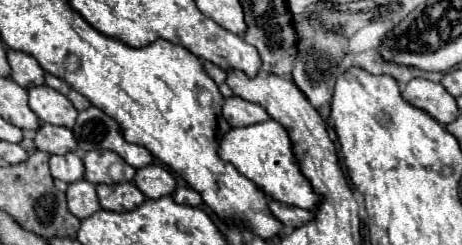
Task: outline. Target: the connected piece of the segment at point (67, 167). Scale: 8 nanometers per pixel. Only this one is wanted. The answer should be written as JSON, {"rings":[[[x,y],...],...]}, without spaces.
{"rings":[[[71,153],[71,155],[53,155],[51,157],[51,175],[55,179],[61,179],[65,183],[75,183],[83,179],[85,167],[81,153]]]}

